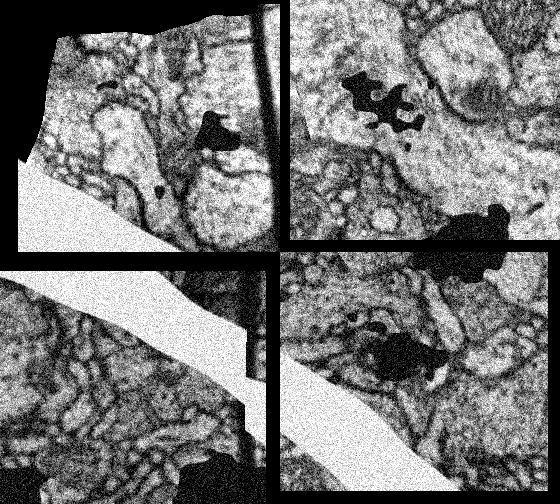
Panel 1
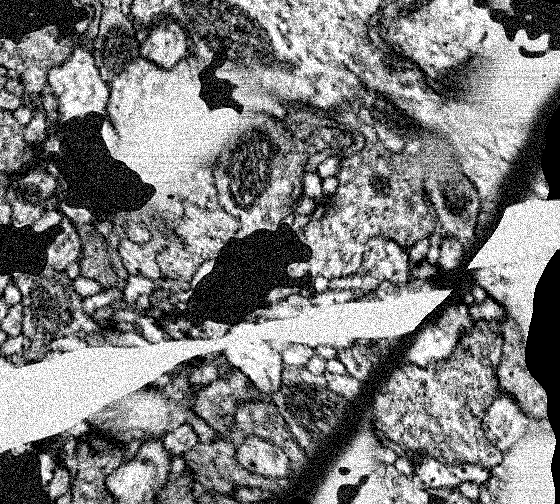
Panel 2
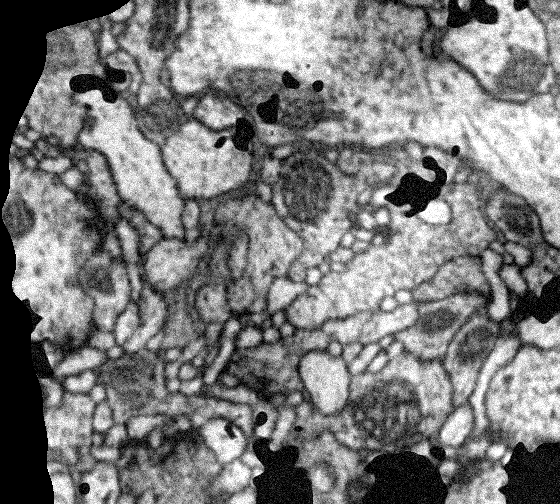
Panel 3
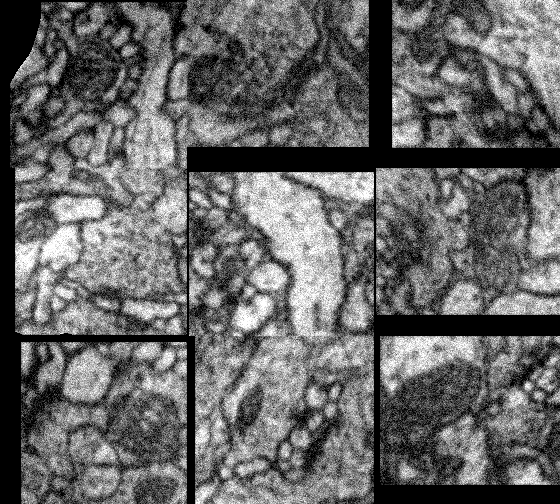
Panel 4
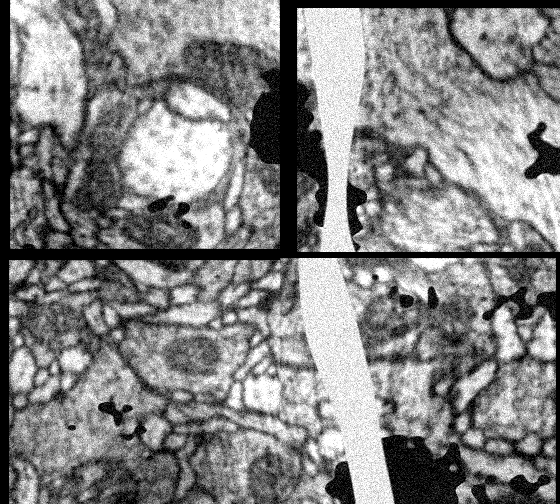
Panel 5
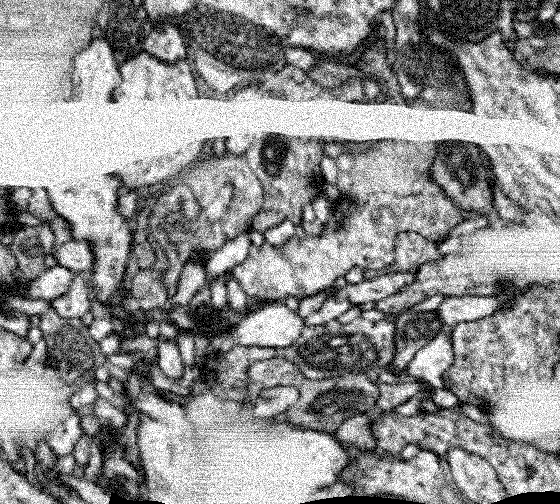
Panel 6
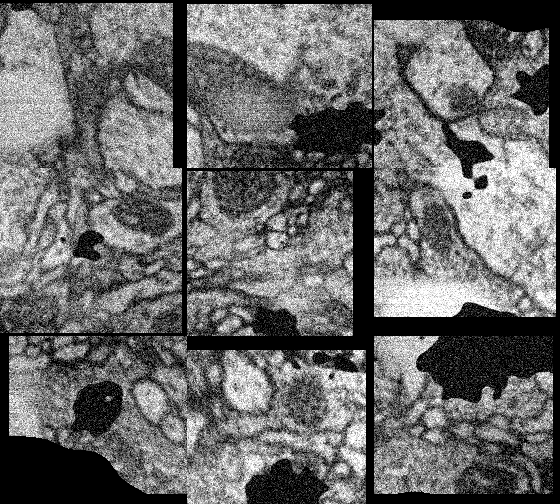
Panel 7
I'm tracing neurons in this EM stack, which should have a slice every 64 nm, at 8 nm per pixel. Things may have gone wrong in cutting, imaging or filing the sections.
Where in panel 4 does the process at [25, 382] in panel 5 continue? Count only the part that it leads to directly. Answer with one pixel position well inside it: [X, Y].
[57, 69]

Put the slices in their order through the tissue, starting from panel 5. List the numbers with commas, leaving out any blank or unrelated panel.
5, 7, 1, 3, 2, 6, 4

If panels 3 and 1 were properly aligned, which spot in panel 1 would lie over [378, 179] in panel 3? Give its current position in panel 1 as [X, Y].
[340, 181]

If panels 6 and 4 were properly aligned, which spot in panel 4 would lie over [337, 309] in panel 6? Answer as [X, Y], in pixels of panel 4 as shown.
[147, 355]

